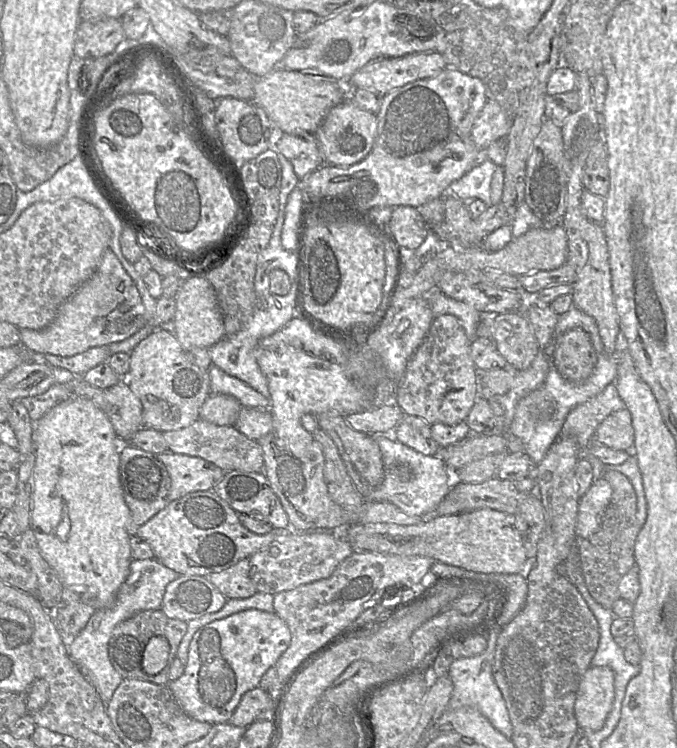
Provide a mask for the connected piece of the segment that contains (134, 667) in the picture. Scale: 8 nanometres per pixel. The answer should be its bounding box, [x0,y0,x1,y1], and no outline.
[108,608,186,685]

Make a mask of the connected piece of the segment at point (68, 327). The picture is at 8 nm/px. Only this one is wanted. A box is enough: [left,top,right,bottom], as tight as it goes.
[20,248,148,356]

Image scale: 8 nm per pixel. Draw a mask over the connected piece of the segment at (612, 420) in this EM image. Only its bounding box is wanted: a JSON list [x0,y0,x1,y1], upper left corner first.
[593,410,634,451]

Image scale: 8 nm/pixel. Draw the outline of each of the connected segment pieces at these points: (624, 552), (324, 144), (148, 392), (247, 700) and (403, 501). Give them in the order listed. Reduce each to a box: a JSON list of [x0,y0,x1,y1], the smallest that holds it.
[[578,471,642,610],[314,98,377,166],[126,328,210,432],[229,686,273,727],[366,436,453,516]]

